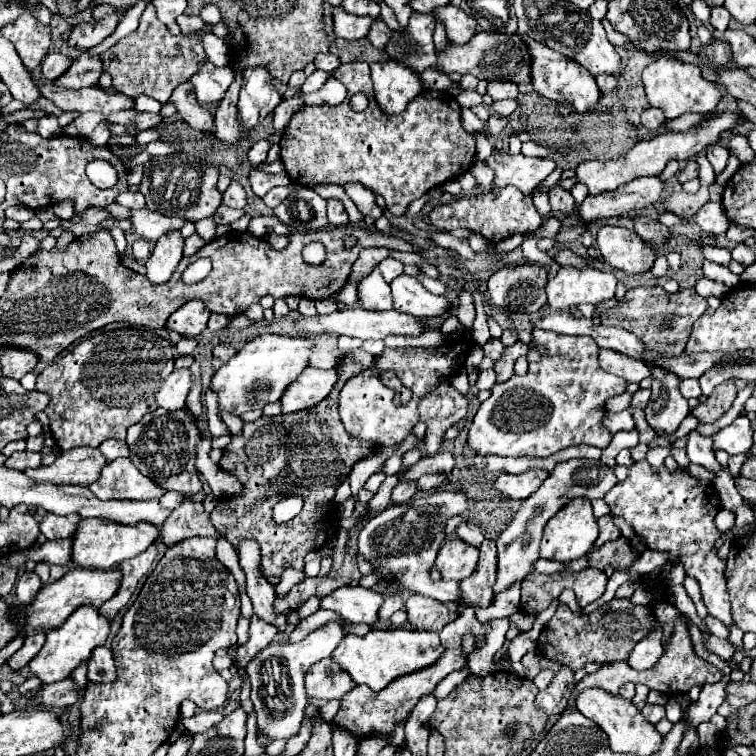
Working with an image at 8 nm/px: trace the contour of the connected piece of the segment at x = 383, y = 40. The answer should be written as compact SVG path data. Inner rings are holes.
M379 20L377 24L373 24L373 28L371 28L371 32L369 32L369 42L377 48L377 50L381 50L381 48L385 48L385 44L389 44L389 36L391 36L393 32L387 28L387 24L383 22L383 20Z

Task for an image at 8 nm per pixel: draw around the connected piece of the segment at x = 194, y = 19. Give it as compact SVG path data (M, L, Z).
M185 14L180 15L176 22L180 26L182 34L188 34L202 28L205 25L205 22L200 16L187 16Z

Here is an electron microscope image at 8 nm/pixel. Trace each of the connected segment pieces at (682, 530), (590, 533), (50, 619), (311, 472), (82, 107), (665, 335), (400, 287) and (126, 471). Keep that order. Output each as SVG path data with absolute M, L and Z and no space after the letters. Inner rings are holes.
M639 460L629 468L629 476L607 492L605 502L613 516L623 516L625 522L645 538L649 550L667 552L667 562L683 564L685 574L699 582L703 604L711 616L723 620L727 628L733 624L725 588L725 560L721 560L715 550L715 542L723 536L713 522L721 510L721 500L711 482L695 478L683 468L669 472L665 466L651 468L647 460Z
M573 500L561 512L557 512L545 526L543 540L541 540L541 558L547 560L559 560L559 562L571 562L577 558L583 558L591 546L595 544L599 536L599 526L597 520L593 518L591 502L589 500Z
M73 568L69 570L63 578L59 578L53 584L45 584L37 598L33 600L31 606L27 606L19 618L17 618L17 626L23 628L31 626L31 628L59 628L77 608L81 606L93 606L93 608L101 608L101 604L105 604L105 600L113 598L115 592L119 590L121 584L121 572L117 568L109 568L109 570L91 570L91 568Z
M361 352L361 356L347 356L341 366L337 366L337 386L321 404L297 414L281 414L275 418L261 416L255 422L245 422L241 434L231 436L231 442L223 450L217 466L237 476L243 484L243 490L231 496L231 500L229 496L217 500L211 512L211 522L217 532L221 532L221 536L227 538L235 548L237 540L253 538L259 542L261 574L265 576L265 580L269 580L269 584L279 584L279 576L285 568L303 570L305 554L321 550L329 542L333 534L329 520L335 516L335 490L349 476L355 462L375 452L375 444L351 440L337 414L337 396L343 384L373 366L375 356L369 352ZM291 494L303 498L301 513L285 524L277 524L271 516L273 506L281 498Z
M47 82L47 84L39 86L39 92L41 92L41 96L49 98L63 112L67 112L67 110L101 112L103 116L109 116L111 112L135 108L133 98L129 98L121 92L109 94L103 88L81 88L81 90L69 92L65 88L59 88L59 86Z
M639 286L639 288L627 290L625 298L617 306L607 308L605 314L601 316L601 324L621 326L621 328L633 332L651 350L657 350L657 354L679 356L685 350L693 322L705 310L707 310L707 300L701 298L695 292L695 288L683 288L675 294L669 294L659 286L653 286L653 288L651 286Z
M397 276L391 282L395 310L407 312L419 318L445 318L453 304L445 296L435 296L423 288L423 284L413 276Z
M117 458L109 462L103 468L101 478L91 484L89 490L99 500L159 500L167 492L137 472L129 458Z

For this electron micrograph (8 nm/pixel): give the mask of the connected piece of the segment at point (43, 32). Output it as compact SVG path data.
M23 14L17 20L13 20L11 24L5 24L1 28L1 34L9 42L13 42L23 66L29 72L33 72L41 64L41 60L45 58L45 54L49 52L49 46L51 46L49 26L41 24L31 14Z

